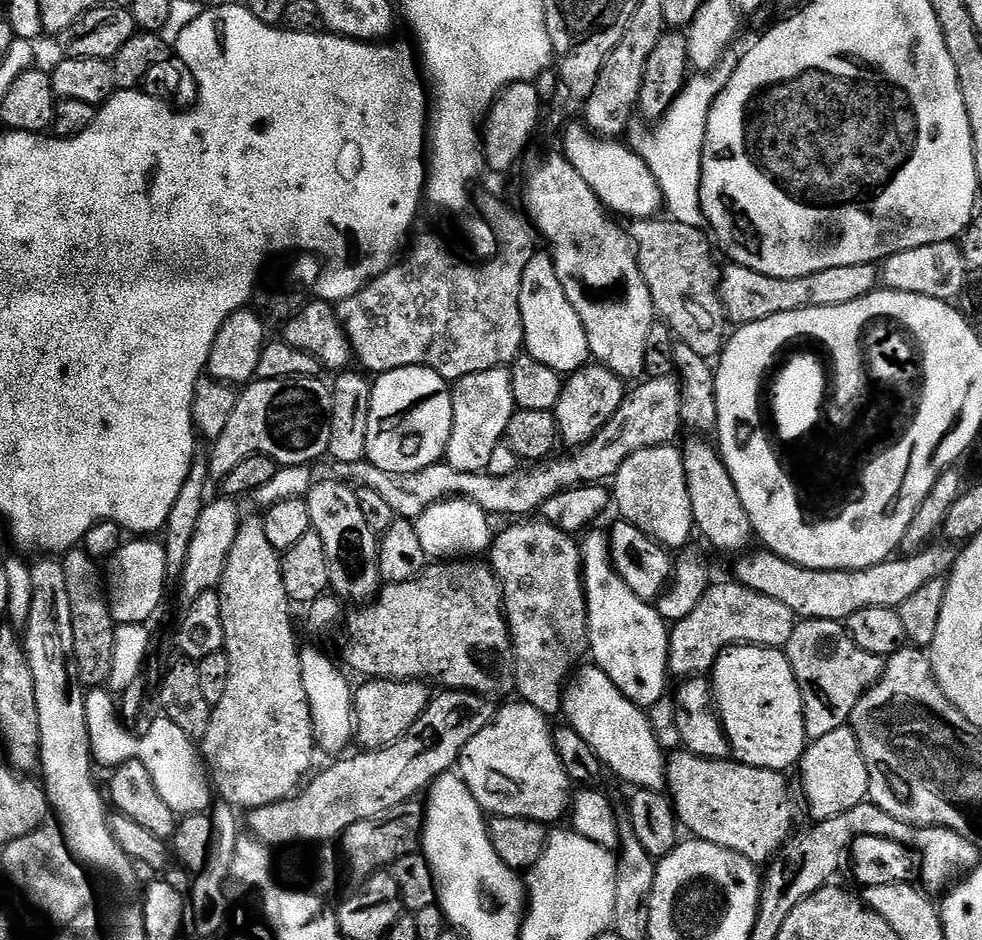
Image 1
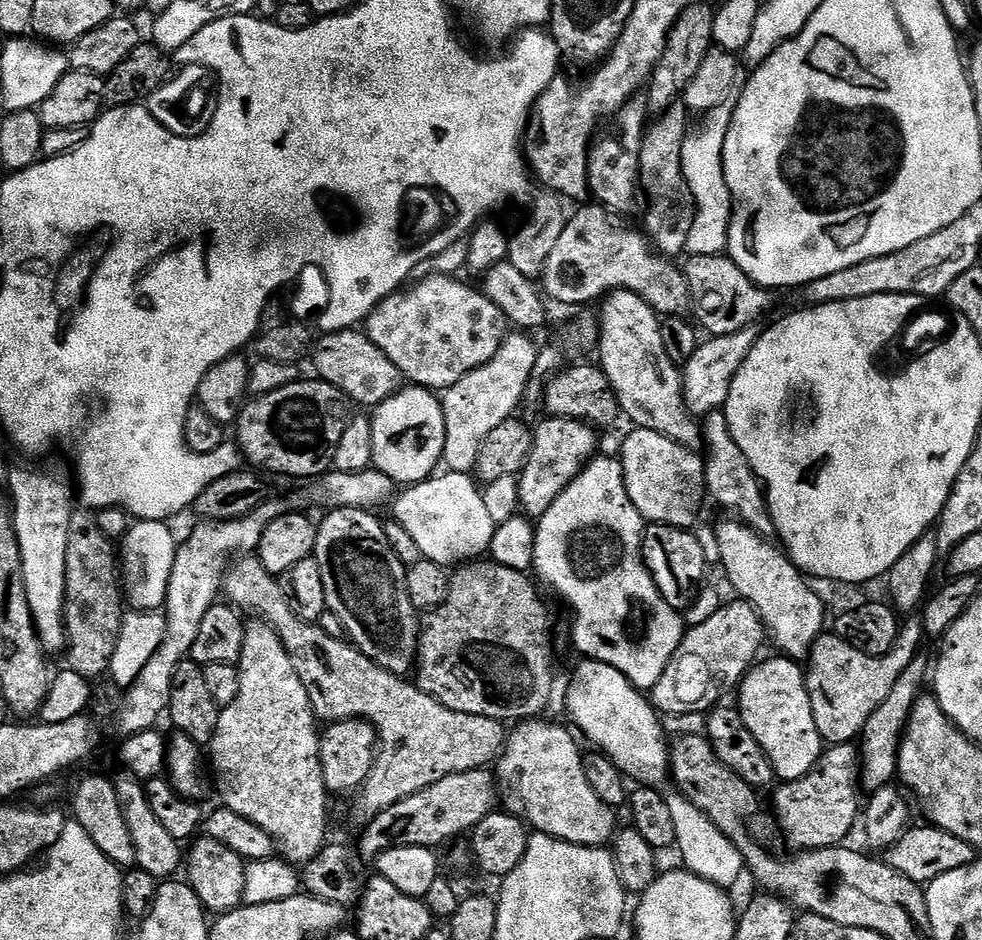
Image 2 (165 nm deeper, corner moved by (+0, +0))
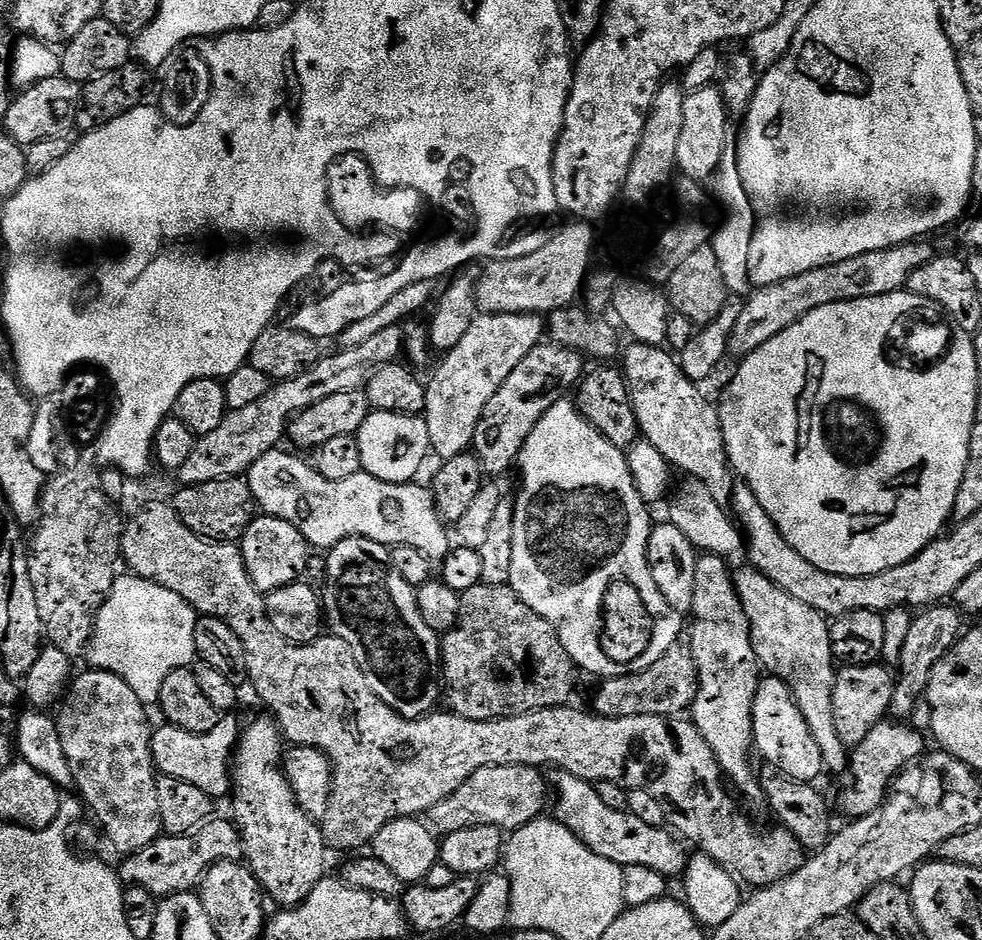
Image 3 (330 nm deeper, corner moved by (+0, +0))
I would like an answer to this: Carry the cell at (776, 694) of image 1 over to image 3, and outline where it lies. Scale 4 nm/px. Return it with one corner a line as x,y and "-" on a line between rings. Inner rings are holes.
761,679
753,704
753,738
755,751
759,755
761,752
776,771
790,778
816,782
820,772
825,771
818,742
814,742
814,734
810,734
810,726
806,726
806,718
802,718
802,710
798,710
788,685
780,680

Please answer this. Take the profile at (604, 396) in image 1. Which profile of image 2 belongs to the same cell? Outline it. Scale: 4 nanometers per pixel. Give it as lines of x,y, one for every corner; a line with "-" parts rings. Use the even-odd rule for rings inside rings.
561,416
544,418
540,425
535,425
532,449
518,475
523,515
538,518
543,512
550,510
558,494
562,494
562,490
570,486
570,482
580,473
585,463
593,459
597,451
596,435
598,432
593,425
585,424
583,420
567,420

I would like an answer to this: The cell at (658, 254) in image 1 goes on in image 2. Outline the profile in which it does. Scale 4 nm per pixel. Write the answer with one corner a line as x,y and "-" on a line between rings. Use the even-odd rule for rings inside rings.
588,202
585,208
580,208
576,213
567,217
567,224
565,229
562,230
561,237
558,238
557,245
554,247
553,252
550,254
548,261
545,263
544,271
542,275
542,291
549,301
557,300
560,304
584,304
580,306
588,306
591,300
599,301
605,294
617,289
624,288
628,292
638,294
638,298
642,298
647,304
657,312
661,317
666,316
684,316
689,311
690,301
688,298
688,287
686,286
686,278
683,271
679,267
675,268
673,261
669,257
661,256
655,248
652,247
647,235
643,231
637,230
635,232
632,228
627,228
625,221
621,217
616,216
612,212
606,211
606,209
600,207
595,202

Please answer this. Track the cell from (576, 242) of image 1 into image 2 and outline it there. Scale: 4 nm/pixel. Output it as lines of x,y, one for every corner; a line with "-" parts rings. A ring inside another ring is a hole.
624,288
607,293
600,306
598,366
604,371
606,378
610,378
610,386
618,398
621,413
625,417
629,416
637,428
657,431
683,447
699,449
702,444
702,428
684,405
681,369
669,367
668,380
664,380
666,357
662,346
661,317
646,301
638,298
638,294

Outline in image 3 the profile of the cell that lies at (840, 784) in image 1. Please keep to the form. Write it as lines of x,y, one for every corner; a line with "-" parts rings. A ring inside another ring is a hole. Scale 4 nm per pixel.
948,602
931,605
913,615
910,622
910,635
907,636
905,644
898,649
900,669
895,669
894,672
896,689
892,699
891,715
897,721
907,721
908,715
919,704
921,707
922,701
928,695
928,683
934,666
938,666
938,662
942,662
942,658
946,658
949,650
960,641
966,628
964,623
966,620
960,609

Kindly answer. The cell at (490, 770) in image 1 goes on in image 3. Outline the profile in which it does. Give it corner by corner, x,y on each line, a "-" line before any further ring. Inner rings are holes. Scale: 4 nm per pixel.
559,770
553,771
551,775
554,808
556,804
555,819
559,820
562,826
568,827
594,854
619,864
623,869
646,866
669,878
679,877
684,872
685,845
667,827
650,826
639,818
634,818
634,814
629,811
610,810
610,806
606,806
606,802
598,798
596,785
590,780
574,778
574,774

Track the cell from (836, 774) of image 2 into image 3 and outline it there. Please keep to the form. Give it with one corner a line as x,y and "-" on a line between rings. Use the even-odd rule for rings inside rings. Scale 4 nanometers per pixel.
886,718
878,726
874,726
874,730
861,744
851,749
846,776
852,781
840,792
840,808
848,818
865,816
878,810
878,806
882,806
882,802
888,797
888,787
898,773
907,764
913,764
925,755
924,736
910,725
908,722

